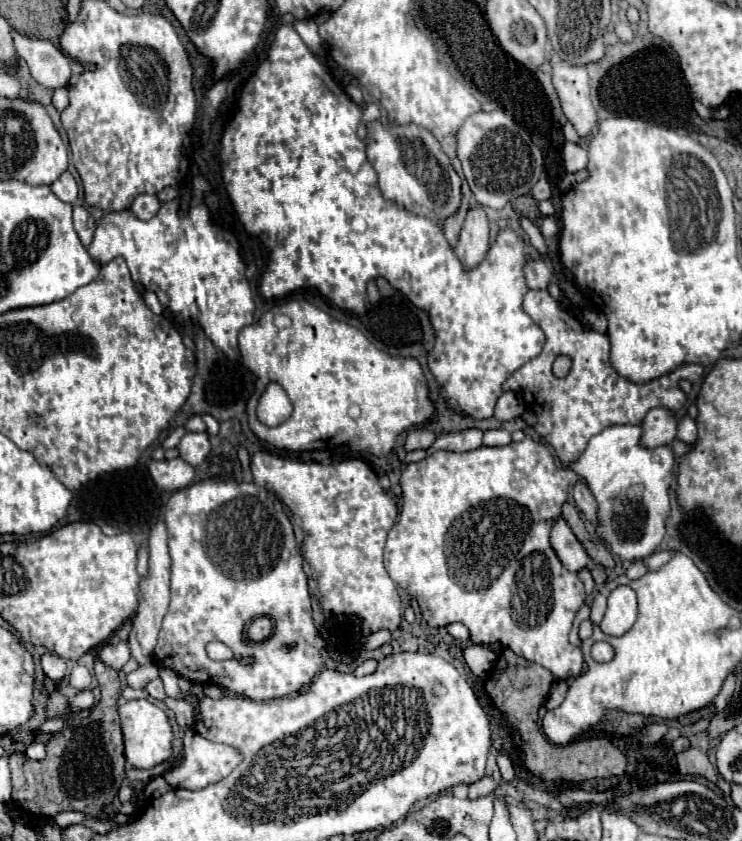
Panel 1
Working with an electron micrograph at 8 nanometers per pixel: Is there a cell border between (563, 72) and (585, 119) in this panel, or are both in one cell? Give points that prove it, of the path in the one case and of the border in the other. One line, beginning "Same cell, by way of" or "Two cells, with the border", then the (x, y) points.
Same cell, by way of (557, 81)

